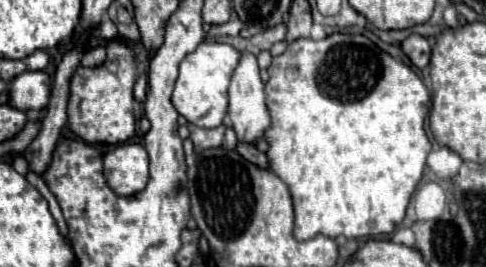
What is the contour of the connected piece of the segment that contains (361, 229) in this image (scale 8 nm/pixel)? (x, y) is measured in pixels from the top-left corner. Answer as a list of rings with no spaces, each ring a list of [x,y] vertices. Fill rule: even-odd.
[[[342,33],[328,35],[322,41],[314,41],[314,39],[292,41],[282,55],[272,59],[268,73],[270,73],[270,79],[266,83],[266,105],[268,105],[270,117],[272,117],[272,125],[266,131],[266,141],[270,145],[268,159],[270,159],[272,173],[276,173],[288,185],[288,189],[292,193],[294,213],[296,213],[294,237],[298,241],[306,241],[306,239],[312,239],[318,233],[322,233],[322,235],[332,237],[332,239],[336,239],[340,235],[344,235],[346,239],[360,239],[360,237],[392,233],[402,223],[402,219],[406,215],[408,201],[410,201],[418,181],[422,179],[426,157],[432,149],[430,141],[426,137],[426,131],[424,131],[424,119],[430,113],[430,93],[428,93],[426,85],[422,83],[422,79],[414,73],[412,67],[408,67],[402,61],[396,61],[388,53],[380,51],[368,37],[342,35]]]

